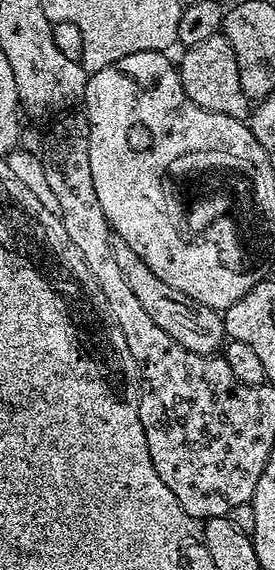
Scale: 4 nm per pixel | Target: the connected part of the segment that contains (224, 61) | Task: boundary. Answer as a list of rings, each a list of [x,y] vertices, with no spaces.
[[[224,33],[207,36],[207,40],[188,47],[184,53],[181,62],[179,58],[179,73],[183,92],[187,92],[192,102],[199,104],[199,108],[216,114],[248,119],[251,113],[251,99],[243,92],[243,84],[239,84],[239,64],[235,60],[235,48],[231,48]]]

